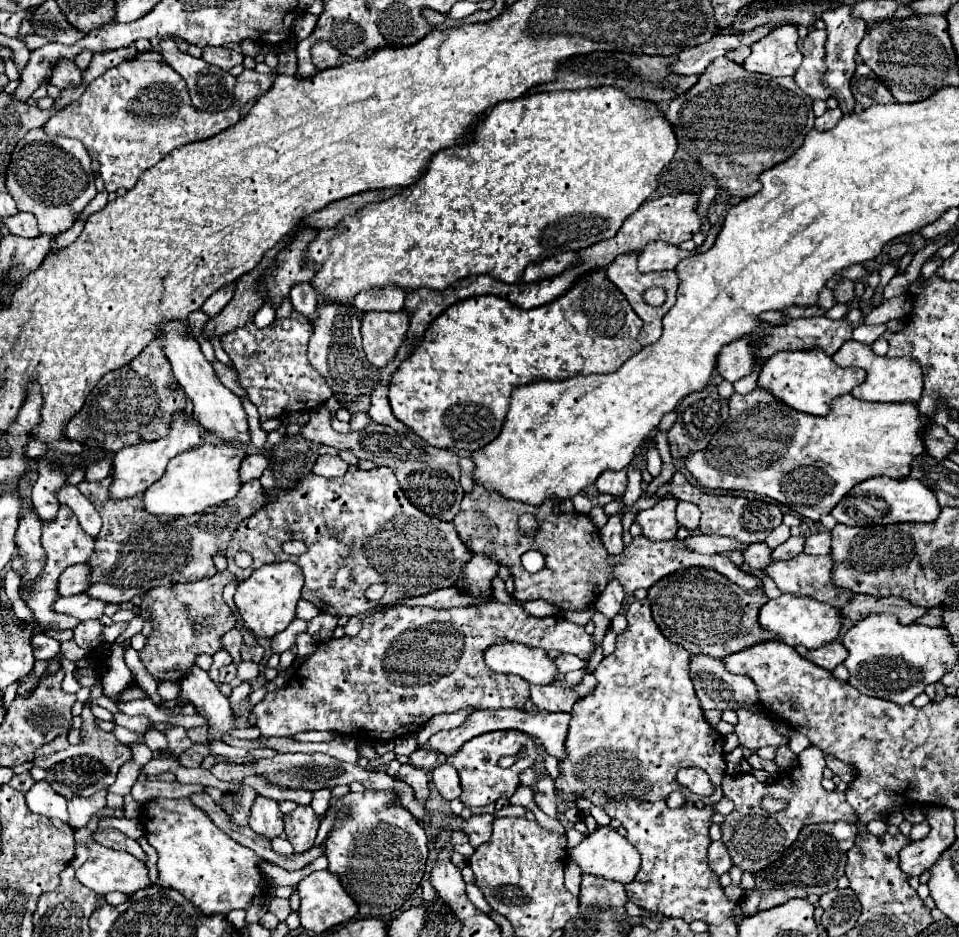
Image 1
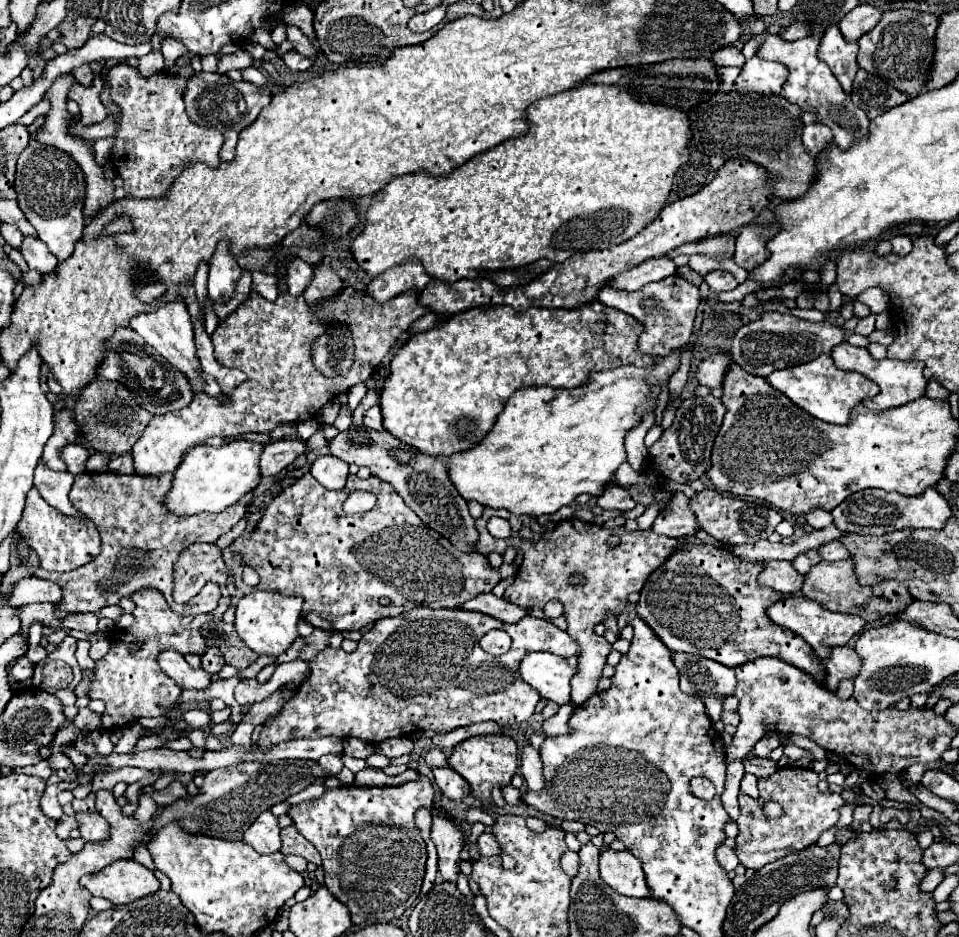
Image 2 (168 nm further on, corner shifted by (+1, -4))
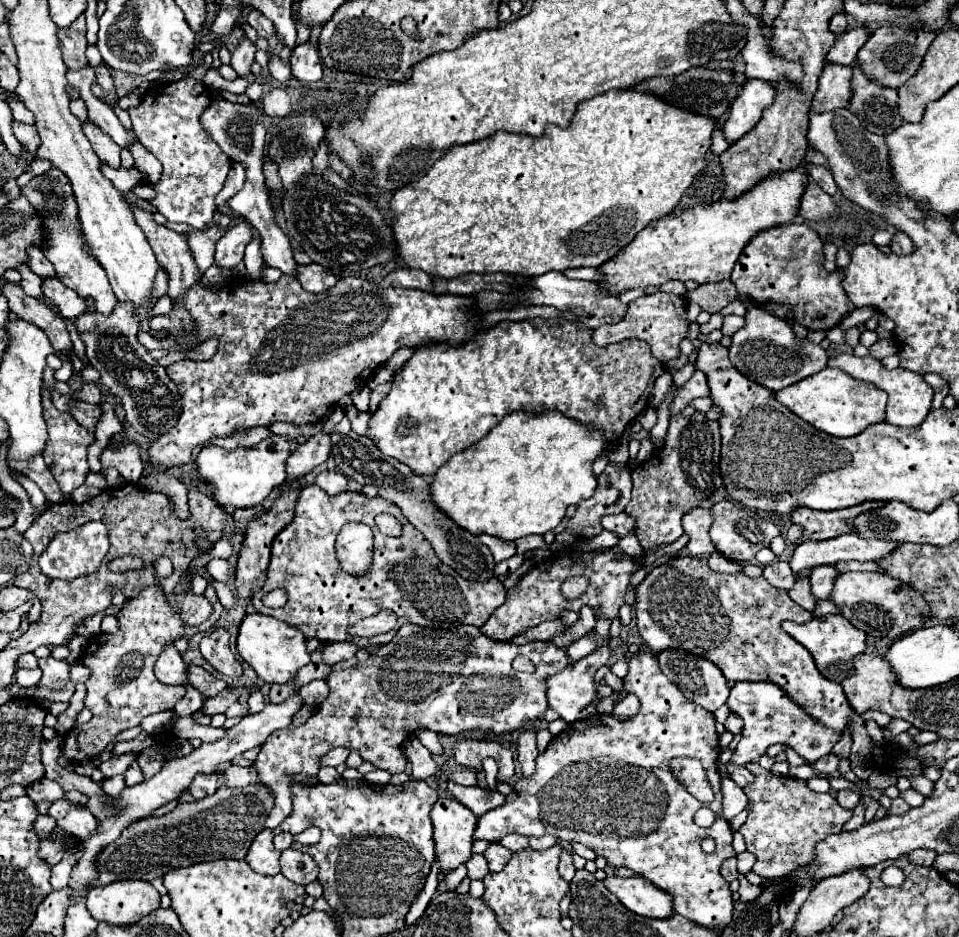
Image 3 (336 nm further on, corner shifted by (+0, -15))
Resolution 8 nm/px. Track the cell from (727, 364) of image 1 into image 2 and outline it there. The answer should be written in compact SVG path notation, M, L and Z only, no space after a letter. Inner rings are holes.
M718 352L714 356L708 356L700 362L696 378L700 384L704 384L708 388L722 388L724 376L726 376L730 364L732 364L732 358L726 352Z

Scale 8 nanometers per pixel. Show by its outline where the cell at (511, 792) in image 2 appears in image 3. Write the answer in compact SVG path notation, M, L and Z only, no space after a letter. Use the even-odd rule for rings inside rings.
M449 781L447 787L449 787L451 797L455 797L465 807L469 807L477 817L499 807L505 801L505 795L501 795L497 791L483 789L483 787L463 787L463 785L457 785L453 781Z

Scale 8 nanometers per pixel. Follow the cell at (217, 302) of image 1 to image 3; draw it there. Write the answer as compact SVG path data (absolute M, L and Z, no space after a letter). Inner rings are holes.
M239 221L235 225L231 225L225 235L217 241L217 249L215 249L215 265L221 269L231 269L237 263L243 261L243 251L245 245L251 241L253 231L251 225L245 221Z

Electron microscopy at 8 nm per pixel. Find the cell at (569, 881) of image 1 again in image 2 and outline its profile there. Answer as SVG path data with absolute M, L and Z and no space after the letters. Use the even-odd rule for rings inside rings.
M566 852L564 856L562 856L562 870L570 876L570 878L574 878L576 876L576 872L578 872L578 868L580 868L580 856L576 854L576 852Z

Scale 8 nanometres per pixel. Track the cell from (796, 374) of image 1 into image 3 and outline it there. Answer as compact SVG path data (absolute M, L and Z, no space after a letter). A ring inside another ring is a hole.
M825 367L817 375L811 375L795 385L777 391L775 397L797 417L833 437L853 437L863 429L867 429L869 425L885 421L885 405L887 405L885 391L877 389L873 383L857 381L841 369Z

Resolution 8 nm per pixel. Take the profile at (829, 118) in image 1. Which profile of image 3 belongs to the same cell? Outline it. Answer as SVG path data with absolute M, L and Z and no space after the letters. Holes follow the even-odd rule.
M811 165L809 167L809 177L827 193L827 195L835 195L837 193L837 185L833 181L833 175L827 167L821 165Z

